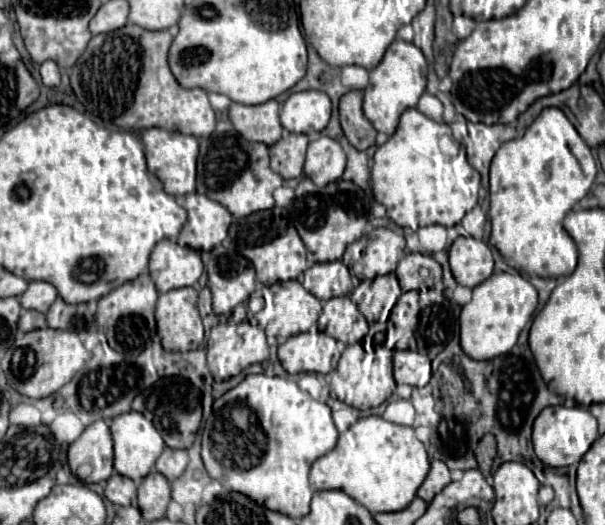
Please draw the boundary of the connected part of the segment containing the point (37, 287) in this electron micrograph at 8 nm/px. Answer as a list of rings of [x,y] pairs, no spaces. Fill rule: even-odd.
[[[34,280],[28,284],[28,290],[20,296],[20,302],[24,308],[46,312],[54,304],[56,298],[58,298],[58,292],[50,282]]]

